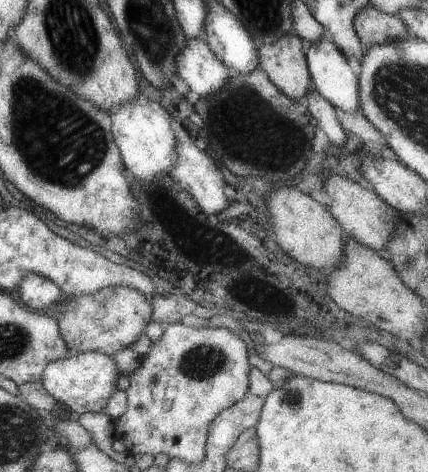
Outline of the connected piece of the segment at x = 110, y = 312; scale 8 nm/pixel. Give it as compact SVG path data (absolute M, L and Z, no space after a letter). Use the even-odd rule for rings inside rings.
M104 287L92 295L72 296L60 307L57 325L69 357L93 351L114 355L128 349L139 333L144 332L152 315L147 297L138 290L123 287Z

